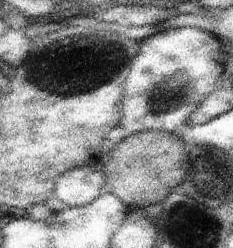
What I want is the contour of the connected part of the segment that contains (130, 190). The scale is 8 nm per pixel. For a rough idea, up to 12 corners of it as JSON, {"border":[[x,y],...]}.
{"border":[[143,131],[104,165],[129,209],[159,204],[179,186],[190,152],[181,136]]}

